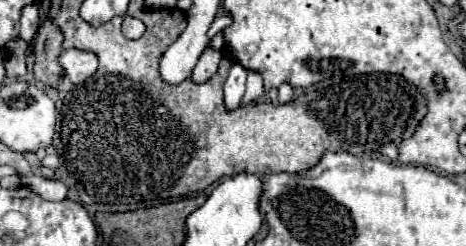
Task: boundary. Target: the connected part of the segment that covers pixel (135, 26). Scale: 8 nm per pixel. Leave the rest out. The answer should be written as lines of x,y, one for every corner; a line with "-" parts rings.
127,17
123,21
123,35
129,37
129,39
139,39
145,31
145,25
139,21
139,19
133,19
133,17

